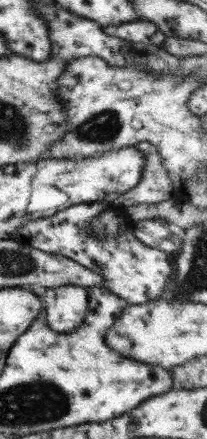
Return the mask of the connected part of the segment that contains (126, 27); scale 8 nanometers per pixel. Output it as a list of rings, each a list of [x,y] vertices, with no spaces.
[[[122,22],[116,25],[102,26],[103,33],[133,43],[160,45],[164,35],[152,22]]]

